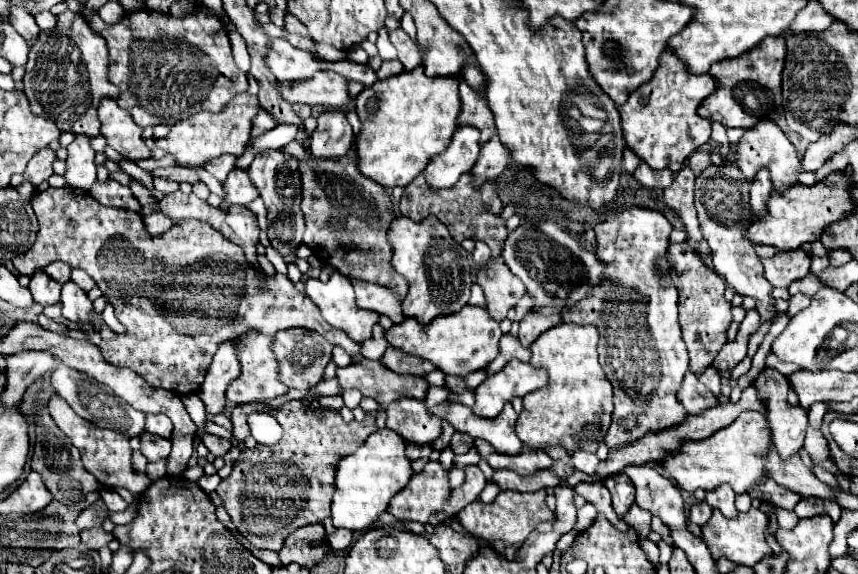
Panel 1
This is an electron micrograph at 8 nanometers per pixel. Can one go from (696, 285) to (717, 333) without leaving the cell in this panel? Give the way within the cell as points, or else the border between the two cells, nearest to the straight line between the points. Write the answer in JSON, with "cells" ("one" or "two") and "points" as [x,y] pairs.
{"cells":"one","points":[[710,309]]}

